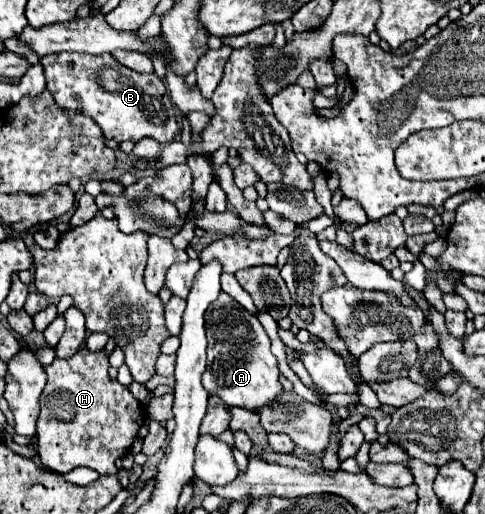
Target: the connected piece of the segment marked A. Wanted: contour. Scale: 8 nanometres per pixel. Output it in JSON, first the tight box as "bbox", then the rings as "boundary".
{"bbox":[205,291,283,413],"boundary":[[[221,291],[219,299],[205,311],[205,329],[207,329],[207,371],[205,371],[205,389],[209,395],[219,397],[225,405],[243,407],[253,413],[261,413],[265,407],[271,407],[283,393],[283,385],[279,381],[277,359],[271,353],[271,341],[257,321],[253,313],[243,309],[231,295]]]}

